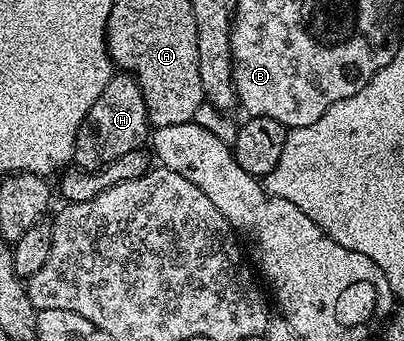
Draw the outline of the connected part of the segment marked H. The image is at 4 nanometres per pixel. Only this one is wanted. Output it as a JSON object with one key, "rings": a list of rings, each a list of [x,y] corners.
{"rings":[[[126,73],[112,74],[109,85],[101,89],[101,97],[93,101],[93,109],[89,109],[85,121],[81,121],[77,129],[74,166],[85,171],[96,171],[117,161],[117,157],[142,148],[148,135],[147,110],[138,81],[135,76]]]}

